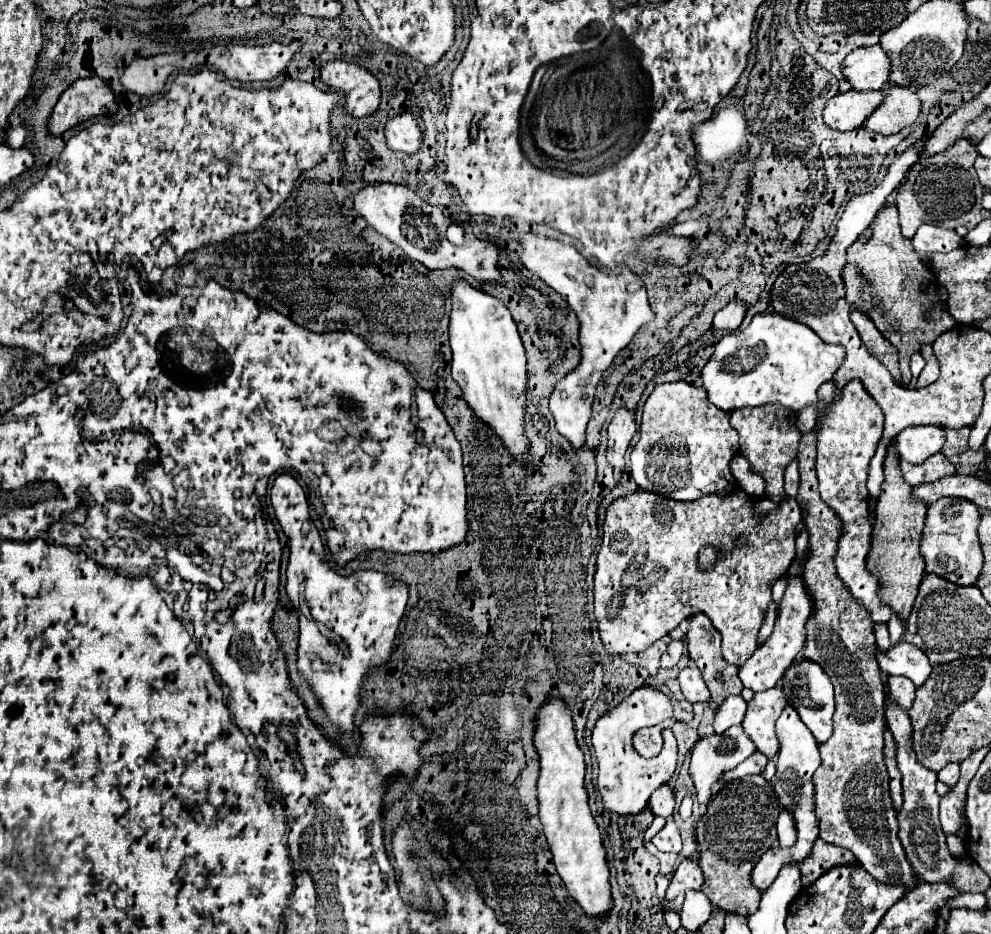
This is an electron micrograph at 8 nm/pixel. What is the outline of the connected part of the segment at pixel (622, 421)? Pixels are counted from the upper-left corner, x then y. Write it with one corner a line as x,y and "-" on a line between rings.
619,408
607,428
609,444
607,444
607,462
613,470
623,472
625,468
625,452
631,444
631,438
635,436
635,414
627,408

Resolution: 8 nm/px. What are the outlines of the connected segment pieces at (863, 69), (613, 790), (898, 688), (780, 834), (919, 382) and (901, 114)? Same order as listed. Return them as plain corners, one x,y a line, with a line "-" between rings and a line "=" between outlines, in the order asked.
881,46
857,48
843,62
845,78
853,84
853,90
861,90
861,92
871,92
871,90
885,88
889,84
889,72
891,72
891,60
=
643,686
633,690
629,698
625,698
615,710
609,714
603,714
595,728
593,728
593,748
599,762
599,794
603,798
603,804
607,810
617,814
631,814
635,816
641,812
647,804
651,794
663,784
669,782
675,764
677,764
677,740
671,730
663,730
663,750
655,758
643,758
635,752
631,738
637,730
645,726
661,724
663,720
673,716
673,704
667,694
661,690
=
889,678
889,694
903,706
903,710
909,710
915,700
915,684
907,682
907,678
=
781,814
777,820
777,840
781,846
791,846
795,842
795,824
791,814
=
927,358
927,366
915,380
915,388
925,388
925,386
933,384
937,378
939,378
939,362
935,358
=
891,86
883,106
867,118
863,128
877,134
895,134
905,126
915,124
921,114
921,100
915,92
905,86

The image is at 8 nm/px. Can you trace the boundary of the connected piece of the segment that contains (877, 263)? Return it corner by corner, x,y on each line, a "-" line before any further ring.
891,204
881,208
877,218
873,220
869,232
865,232
855,246
847,252
847,266
843,268
843,282
847,292
847,302
853,310
861,308
867,316
875,322
879,332
897,348
899,364
901,364
901,386
909,386
911,372
909,372
909,358
911,354
919,352
921,344
933,344
935,338
957,322
951,318
949,310
945,308
943,318
939,322
925,322
923,314
931,310
933,302
937,300
937,280
935,274
913,254
911,240
901,234
897,208

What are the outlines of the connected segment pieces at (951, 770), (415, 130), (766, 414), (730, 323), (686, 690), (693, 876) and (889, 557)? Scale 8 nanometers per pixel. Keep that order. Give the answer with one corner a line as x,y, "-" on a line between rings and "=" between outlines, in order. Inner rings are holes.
947,764
941,772
937,772
939,782
945,782
947,786
955,786
955,782
959,780
959,764
=
411,114
395,116
385,126
387,146
405,154
415,154
423,144
423,132
=
763,404
757,408
743,408
731,412
731,426
739,432
741,454
751,462
753,470
765,478
765,498
779,504
785,496
783,492
783,474
789,462
797,454
797,444
801,432
795,426
797,414
781,404
=
733,300
729,302
723,310
719,310
713,318
713,328
715,330
727,330
733,332
741,326
743,318
747,314
747,304
743,300
=
695,664
683,668
679,672
679,684
681,684
681,692
685,694
685,698
691,702
691,704
697,704
697,702
709,702
709,690
699,674
699,668
=
683,860
679,864
679,868
675,870
673,874
673,880
665,892
665,898
667,900
673,900
677,898
681,892
687,892
687,890
701,890
701,884
703,884
703,872
699,868
697,862
691,862
691,860
=
891,442
887,448
883,474
885,480
881,486
881,494
877,498
875,534
873,534
873,546
867,560
867,568
873,574
879,574
881,582
885,582
883,588
879,588
879,596
883,598
883,602
887,602
895,610
895,614
907,618
915,602
917,588
923,580
923,558
919,554
919,542
921,542
921,530
923,530
927,506
913,498
913,488
903,480
895,442

